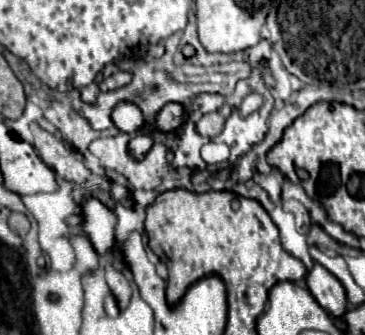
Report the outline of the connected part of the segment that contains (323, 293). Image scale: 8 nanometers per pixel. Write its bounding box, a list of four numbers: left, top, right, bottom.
[306,264,348,318]

